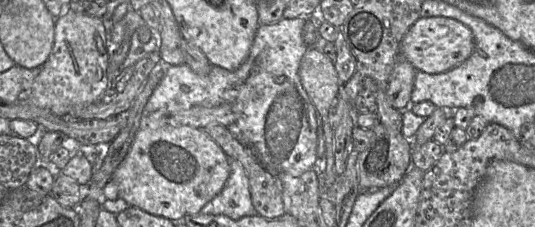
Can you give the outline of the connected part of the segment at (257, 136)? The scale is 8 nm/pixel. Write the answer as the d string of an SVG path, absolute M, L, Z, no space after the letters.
M304 17L282 18L272 25L260 25L248 57L235 71L212 65L210 72L201 76L187 64L165 65L165 74L144 107L145 114L160 109L180 111L194 106L209 108L225 103L231 104L235 123L229 127L229 130L236 139L254 152L263 168L274 177L281 173L288 173L295 177L301 176L313 168L317 160L318 145L316 108L304 90L299 77L301 59L309 48L303 40L305 21Z

